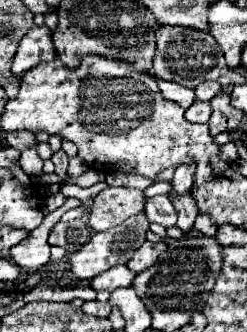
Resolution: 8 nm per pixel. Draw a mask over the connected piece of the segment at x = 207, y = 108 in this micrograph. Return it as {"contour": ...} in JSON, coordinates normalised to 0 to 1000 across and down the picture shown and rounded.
{"contour":[[[806,301],[781,319],[765,319],[749,337],[749,355],[765,367],[846,367],[846,349],[854,349],[854,313]]]}

